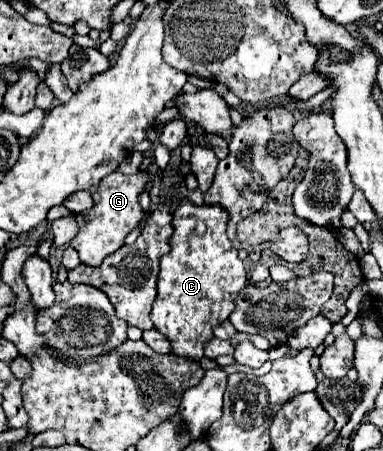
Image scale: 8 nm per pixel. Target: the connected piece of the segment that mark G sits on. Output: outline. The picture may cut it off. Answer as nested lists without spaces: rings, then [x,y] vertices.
[[[117,170],[111,176],[105,176],[101,180],[101,184],[97,186],[97,190],[93,194],[95,206],[83,214],[77,214],[79,232],[71,240],[71,246],[79,252],[79,258],[83,264],[99,266],[105,260],[105,256],[113,254],[115,250],[119,250],[125,244],[125,236],[131,230],[135,230],[145,216],[145,210],[139,204],[139,194],[147,188],[147,184],[151,180],[153,180],[151,172],[145,172],[145,170],[139,170],[131,176]]]

